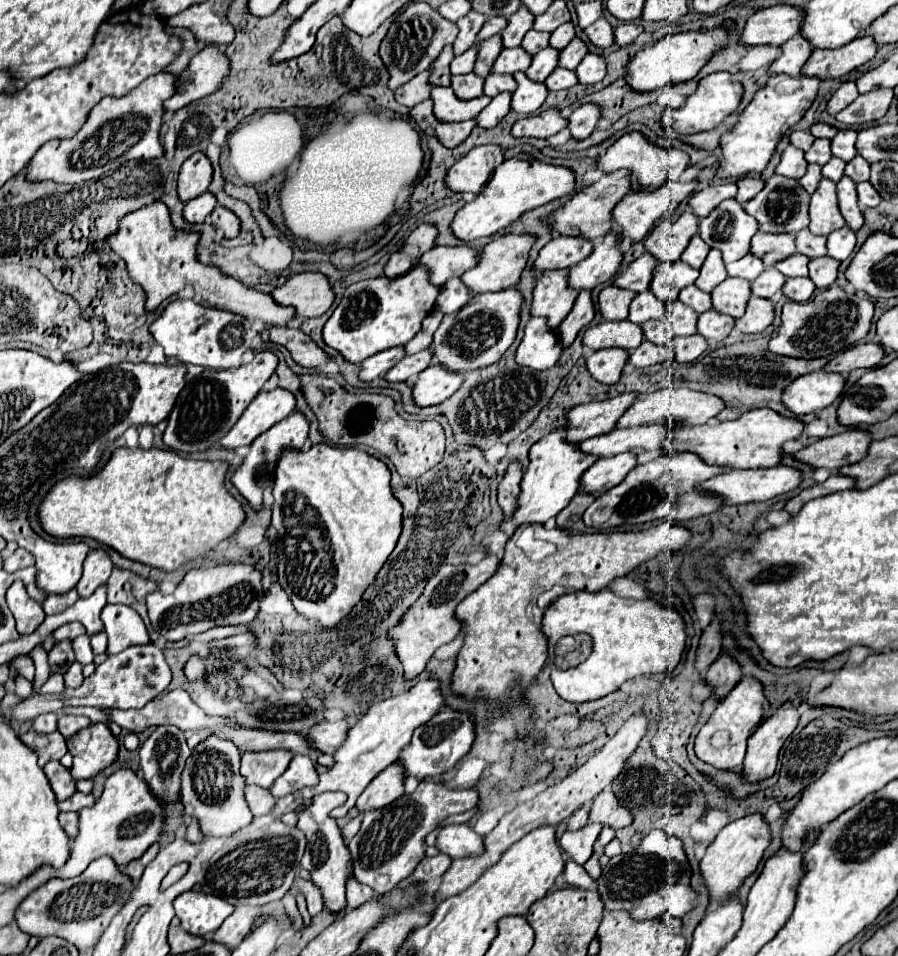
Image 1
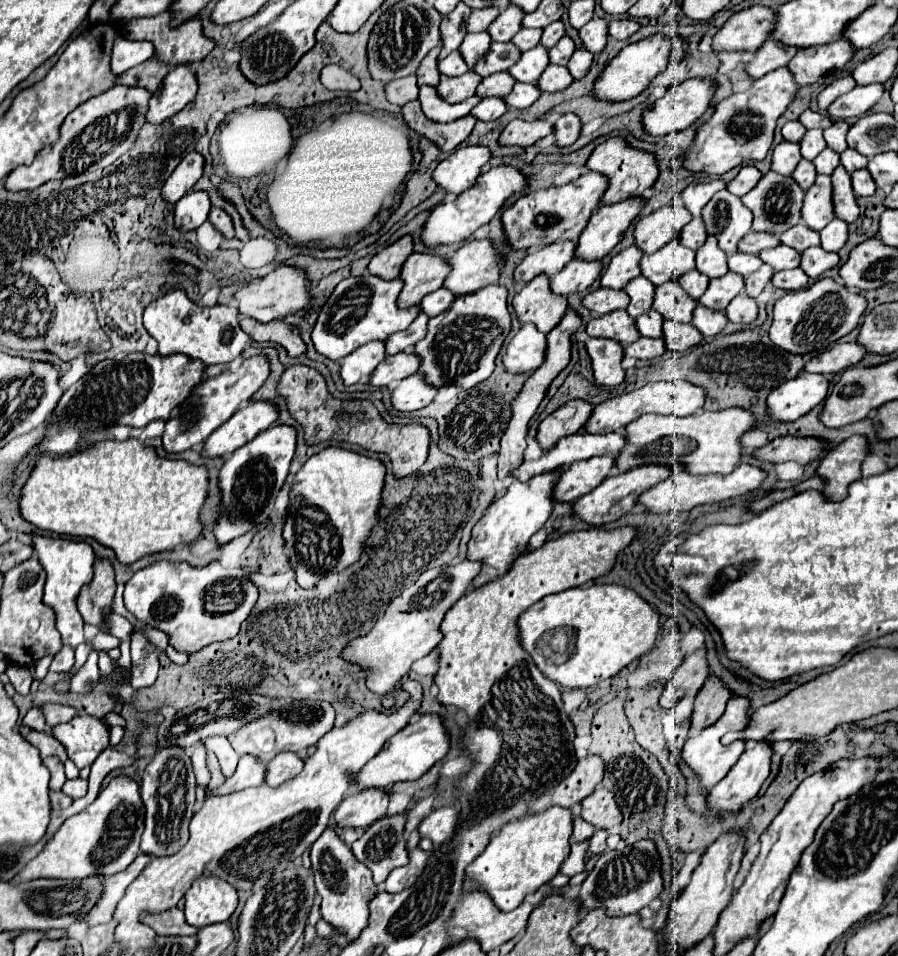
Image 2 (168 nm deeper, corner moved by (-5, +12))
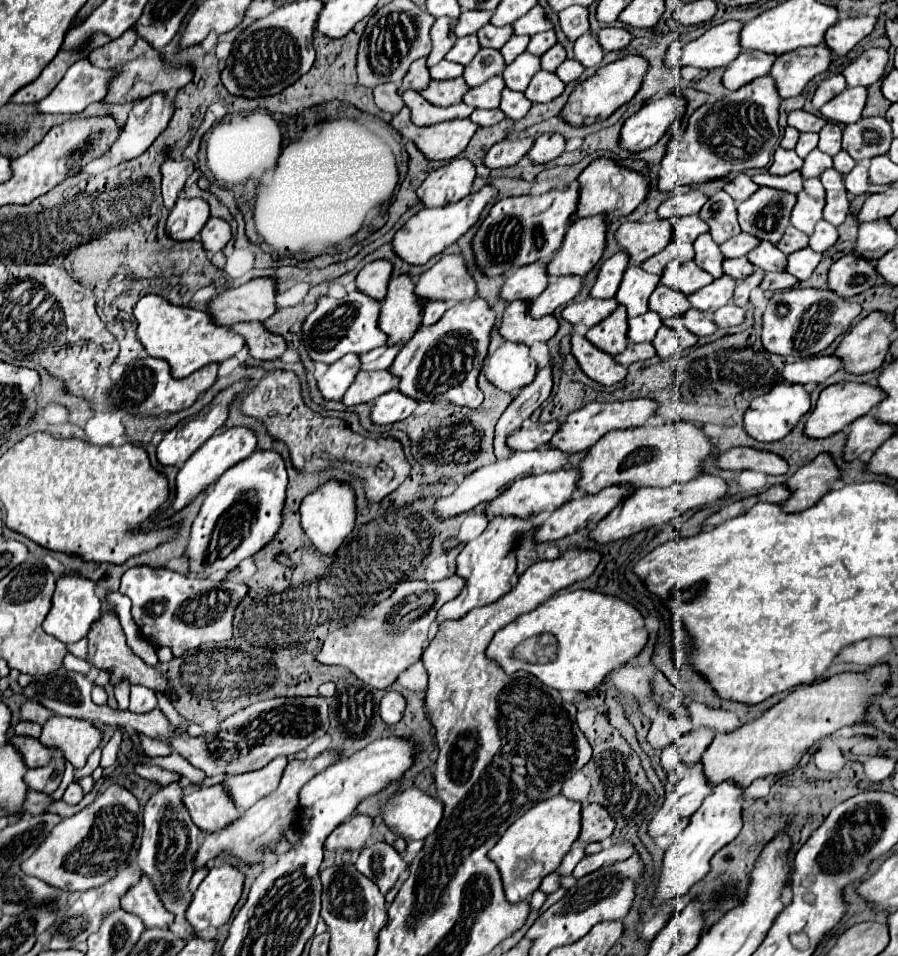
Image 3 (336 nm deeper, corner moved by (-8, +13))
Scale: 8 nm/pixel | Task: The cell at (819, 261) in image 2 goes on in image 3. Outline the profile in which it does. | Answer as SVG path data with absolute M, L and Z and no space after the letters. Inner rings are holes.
M803 248L803 250L787 256L787 268L785 270L789 274L793 274L797 280L807 280L813 274L815 266L821 262L821 258L823 258L823 254L811 250L811 248Z

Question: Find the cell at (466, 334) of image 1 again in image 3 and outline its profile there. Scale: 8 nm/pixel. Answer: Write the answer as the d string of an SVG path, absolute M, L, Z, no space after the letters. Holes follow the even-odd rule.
M483 298L455 304L439 324L421 326L401 348L389 372L399 378L397 390L417 402L449 402L467 408L479 408L483 392L477 388L477 376L487 356L489 332L495 324L495 312Z

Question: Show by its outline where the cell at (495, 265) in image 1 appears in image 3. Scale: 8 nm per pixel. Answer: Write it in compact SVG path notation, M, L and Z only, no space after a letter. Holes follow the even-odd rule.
M443 256L433 268L423 272L415 284L415 296L427 302L473 300L475 292L475 280L465 270L461 256Z

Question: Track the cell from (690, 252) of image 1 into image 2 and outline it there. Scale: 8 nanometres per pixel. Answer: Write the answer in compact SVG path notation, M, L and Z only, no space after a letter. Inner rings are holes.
M692 219L692 221L680 231L678 241L680 241L684 247L688 247L688 249L698 251L700 245L704 245L706 237L708 237L708 233L706 233L706 229L704 229L704 221L702 221L702 219Z

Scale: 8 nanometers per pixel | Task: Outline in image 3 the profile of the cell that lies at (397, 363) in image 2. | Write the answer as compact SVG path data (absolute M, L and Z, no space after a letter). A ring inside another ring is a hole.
M389 370L383 372L359 372L349 386L349 390L343 394L341 402L345 406L357 406L365 402L373 402L381 394L395 388L395 376L391 376Z

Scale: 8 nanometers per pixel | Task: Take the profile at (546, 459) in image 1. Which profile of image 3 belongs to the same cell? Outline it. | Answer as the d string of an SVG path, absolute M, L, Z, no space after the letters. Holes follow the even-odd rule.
M499 516L499 520L489 522L489 526L485 528L485 532L481 536L477 536L475 540L469 540L465 544L465 548L457 556L457 572L455 572L457 576L461 576L465 580L465 586L455 600L447 602L437 612L437 626L443 624L445 620L459 620L473 608L493 604L495 600L499 600L501 596L505 596L513 588L511 582L515 578L517 562L515 560L505 560L505 558L509 556L509 552L513 552L517 536L521 532L529 532L531 528L533 528L531 518L529 520L503 520Z

